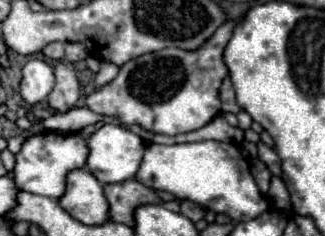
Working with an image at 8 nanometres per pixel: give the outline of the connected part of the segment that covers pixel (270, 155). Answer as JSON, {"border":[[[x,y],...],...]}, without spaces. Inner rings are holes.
{"border":[[[259,142],[257,148],[259,148],[259,160],[263,160],[263,162],[267,164],[267,168],[269,168],[275,176],[279,176],[279,174],[281,174],[281,160],[279,160],[275,148],[271,148],[271,146],[263,144],[263,142]]]}

